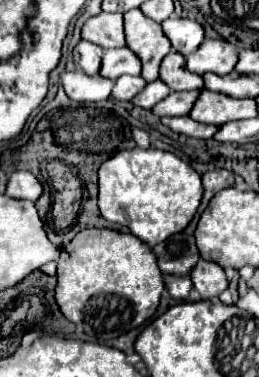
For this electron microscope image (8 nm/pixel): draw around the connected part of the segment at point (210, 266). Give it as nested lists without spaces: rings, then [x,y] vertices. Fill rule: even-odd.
[[[200,259],[196,263],[196,267],[190,273],[190,279],[202,299],[214,299],[228,287],[228,279],[224,275],[224,269],[218,267],[216,263],[210,263],[204,259]]]

